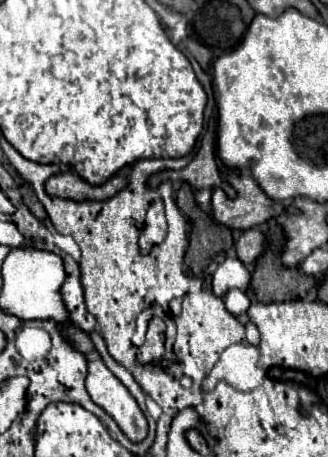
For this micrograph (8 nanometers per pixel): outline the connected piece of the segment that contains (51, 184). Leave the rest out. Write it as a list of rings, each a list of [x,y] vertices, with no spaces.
[[[66,172],[66,174],[56,174],[50,176],[46,182],[46,192],[48,196],[58,196],[64,200],[108,200],[114,194],[118,194],[126,186],[126,178],[116,174],[108,182],[100,186],[92,186],[86,180],[82,180],[78,174]]]

